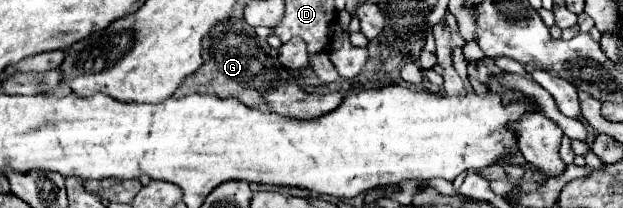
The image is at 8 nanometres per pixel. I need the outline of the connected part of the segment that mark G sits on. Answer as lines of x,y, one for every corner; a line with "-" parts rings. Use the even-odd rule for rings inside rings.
222,22
214,26
206,42
202,42
202,68
190,74
172,96
180,98
198,92
218,98
236,98
242,100
248,108
256,108
260,112
274,110
280,116
290,116
298,120
320,118
342,104
344,96
340,92
308,92
306,88
298,86
298,82
292,76
288,80
288,70
278,68
276,52
270,50
270,46
260,38
254,38
248,44
248,32
254,32
254,28
246,22

